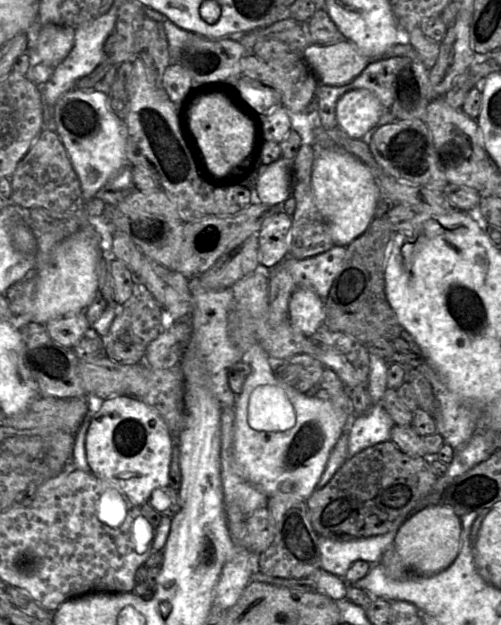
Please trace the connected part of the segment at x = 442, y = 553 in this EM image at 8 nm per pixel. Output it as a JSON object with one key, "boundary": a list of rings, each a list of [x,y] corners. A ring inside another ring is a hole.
{"boundary":[[[433,505],[408,518],[399,528],[394,547],[404,564],[419,575],[433,575],[447,569],[457,558],[461,541],[460,517],[448,507]]]}

